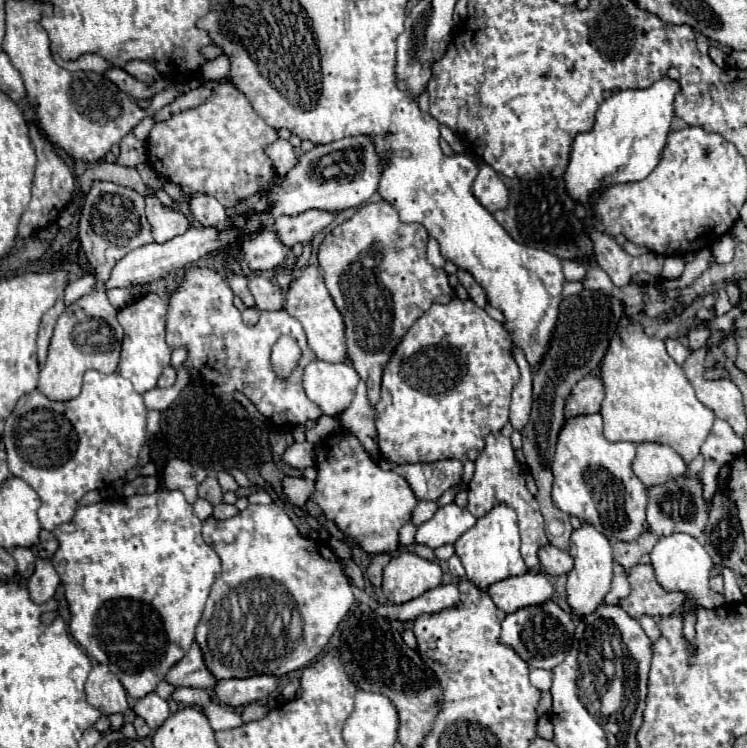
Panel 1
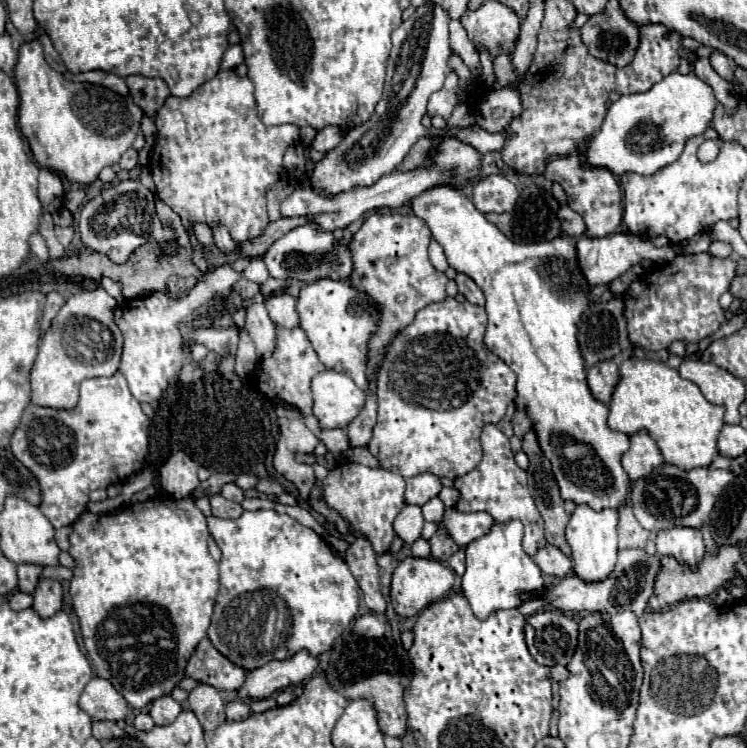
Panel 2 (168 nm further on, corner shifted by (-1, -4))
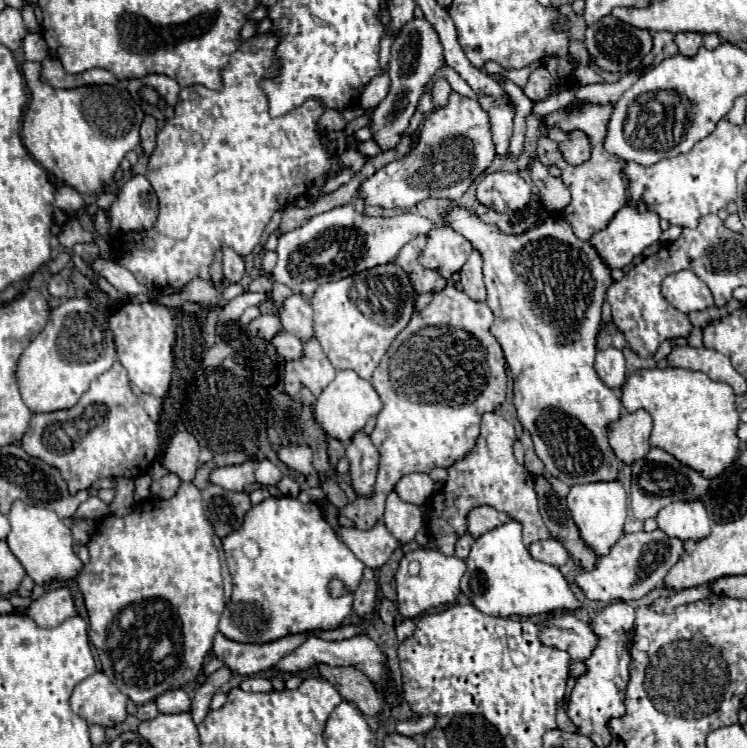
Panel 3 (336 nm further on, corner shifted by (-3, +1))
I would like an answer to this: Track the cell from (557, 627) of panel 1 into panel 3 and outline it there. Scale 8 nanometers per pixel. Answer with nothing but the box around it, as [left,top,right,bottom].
[540,613,596,661]

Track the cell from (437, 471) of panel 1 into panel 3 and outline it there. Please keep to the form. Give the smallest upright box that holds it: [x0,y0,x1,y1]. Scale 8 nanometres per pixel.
[394,473,434,505]

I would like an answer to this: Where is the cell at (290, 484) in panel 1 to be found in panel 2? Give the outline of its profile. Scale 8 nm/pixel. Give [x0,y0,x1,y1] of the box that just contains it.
[274,404,318,500]

